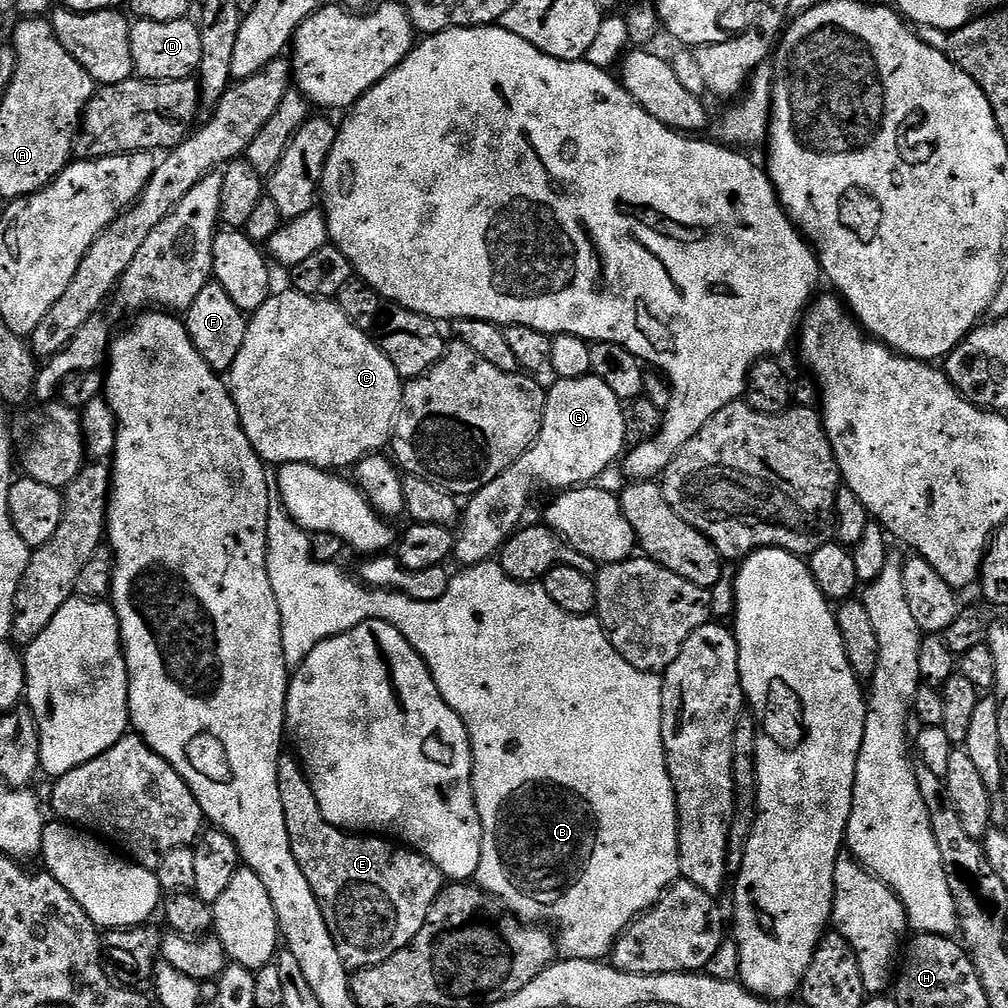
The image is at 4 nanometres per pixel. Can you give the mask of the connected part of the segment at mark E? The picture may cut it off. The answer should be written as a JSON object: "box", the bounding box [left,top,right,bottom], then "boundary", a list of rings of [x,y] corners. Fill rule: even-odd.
{"box":[278,755,446,970],"boundary":[[[281,755],[278,762],[278,794],[282,798],[292,853],[298,866],[302,866],[302,874],[306,874],[306,882],[310,882],[310,890],[314,890],[314,898],[318,898],[326,926],[330,926],[334,946],[344,965],[350,970],[369,968],[398,954],[398,950],[405,948],[418,930],[422,930],[438,894],[446,887],[445,876],[415,848],[388,838],[347,833],[326,822],[318,810],[308,777],[295,755]]]}

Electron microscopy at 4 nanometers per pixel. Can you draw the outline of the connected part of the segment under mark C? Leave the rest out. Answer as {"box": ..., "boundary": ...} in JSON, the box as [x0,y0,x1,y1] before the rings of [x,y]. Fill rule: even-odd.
{"box":[226,290,404,470],"boundary":[[[295,290],[287,291],[277,291],[268,297],[268,301],[259,310],[251,313],[246,330],[246,342],[242,342],[242,350],[238,350],[238,358],[234,358],[234,366],[226,376],[232,401],[238,410],[238,418],[242,422],[242,430],[246,434],[246,438],[250,438],[250,446],[254,446],[260,459],[269,465],[313,464],[315,468],[329,470],[351,469],[363,456],[379,453],[389,447],[396,431],[396,421],[400,419],[400,406],[404,402],[402,378],[398,374],[398,370],[394,370],[390,358],[386,358],[386,354],[382,354],[379,343],[369,333],[358,330],[358,326],[354,326],[354,322],[350,322],[350,318],[346,318],[346,314],[342,314],[339,303],[310,298]]]}

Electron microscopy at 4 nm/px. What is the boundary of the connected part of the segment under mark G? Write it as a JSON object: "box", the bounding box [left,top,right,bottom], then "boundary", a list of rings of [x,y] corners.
{"box":[454,374,630,566],"boundary":[[[591,374],[582,378],[556,380],[553,388],[547,389],[544,397],[544,421],[535,444],[531,444],[509,468],[494,482],[473,492],[462,512],[464,529],[458,532],[454,560],[460,566],[482,564],[499,553],[502,545],[513,532],[521,527],[520,519],[532,500],[532,491],[541,484],[544,488],[567,490],[588,486],[612,463],[625,455],[624,439],[628,436],[630,420],[626,408],[602,382]]]}

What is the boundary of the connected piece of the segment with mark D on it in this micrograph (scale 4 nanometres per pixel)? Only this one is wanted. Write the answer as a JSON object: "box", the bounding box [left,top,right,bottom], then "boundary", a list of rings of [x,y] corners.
{"box":[130,19,202,80],"boundary":[[[137,19],[131,25],[130,54],[135,75],[142,80],[187,80],[195,77],[202,62],[200,25],[191,19],[158,22]]]}

